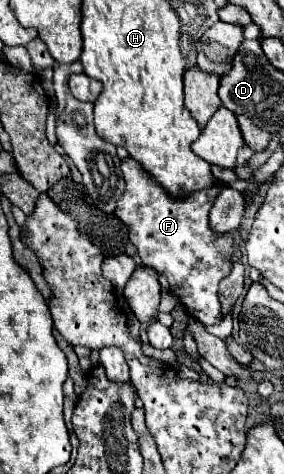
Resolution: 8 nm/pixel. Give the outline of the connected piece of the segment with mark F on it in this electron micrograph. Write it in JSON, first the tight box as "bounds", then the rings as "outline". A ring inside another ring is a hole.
{"bounds":[116,160,234,324],"outline":[[[122,160],[122,176],[126,180],[126,192],[116,204],[116,216],[128,226],[130,242],[136,246],[144,264],[152,266],[154,270],[162,272],[170,282],[170,292],[186,306],[188,314],[200,320],[202,324],[220,324],[222,322],[222,304],[218,300],[218,284],[232,272],[232,254],[234,254],[234,236],[230,232],[222,234],[212,230],[208,214],[216,200],[216,196],[226,188],[224,184],[216,182],[212,188],[204,188],[198,192],[188,194],[186,198],[174,198],[162,188],[136,160]]]}

